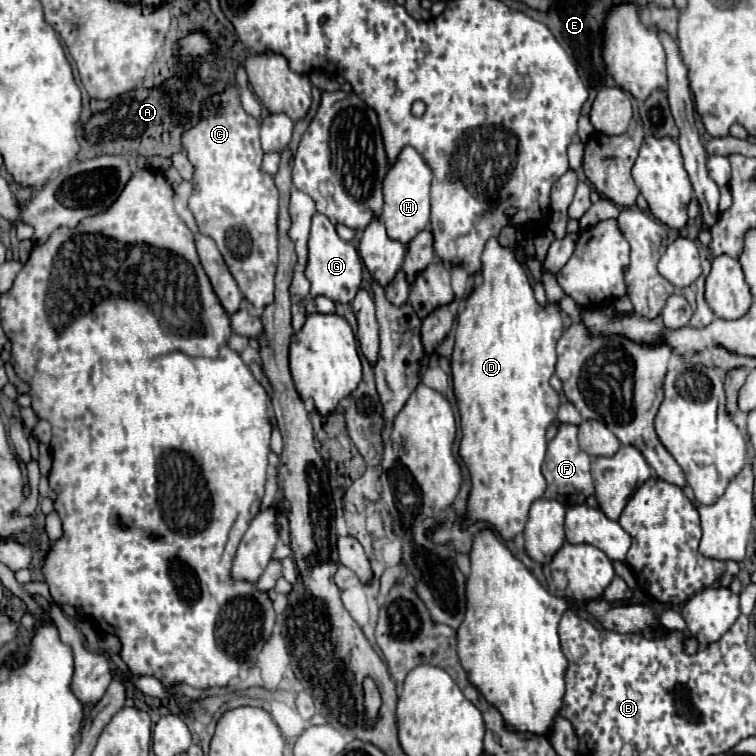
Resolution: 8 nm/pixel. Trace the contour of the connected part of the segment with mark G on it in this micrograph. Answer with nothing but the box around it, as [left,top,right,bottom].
[305,212,363,302]

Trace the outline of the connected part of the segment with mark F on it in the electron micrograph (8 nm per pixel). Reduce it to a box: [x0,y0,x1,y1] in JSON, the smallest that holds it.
[543,424,593,506]

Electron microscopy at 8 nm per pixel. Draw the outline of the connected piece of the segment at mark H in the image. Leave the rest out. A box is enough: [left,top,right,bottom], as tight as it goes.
[381,146,433,244]

